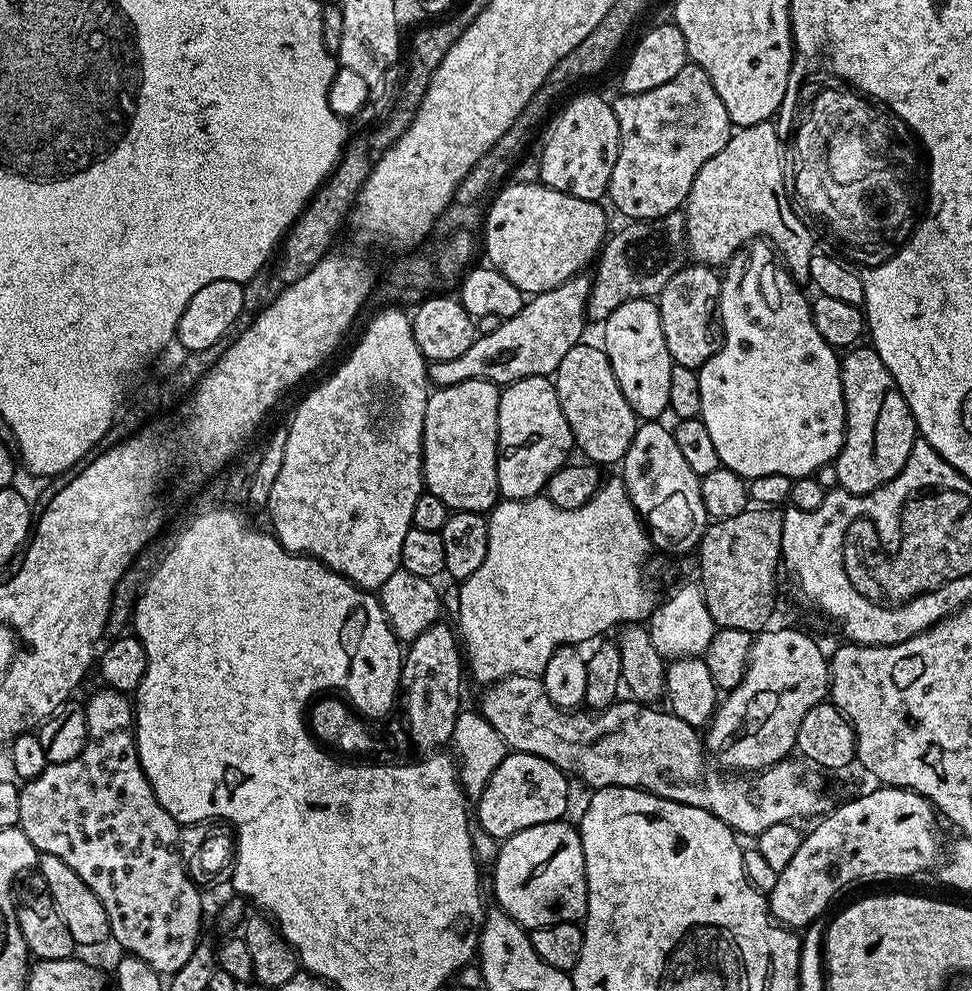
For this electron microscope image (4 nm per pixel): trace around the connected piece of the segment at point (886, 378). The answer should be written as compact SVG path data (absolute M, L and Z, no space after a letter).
M871 346L853 347L843 353L840 361L840 377L842 378L842 394L844 395L844 445L834 461L836 468L835 483L856 496L865 496L868 492L878 490L886 482L890 482L906 466L906 458L910 458L910 450L918 438L916 420L912 416L903 394L892 381L886 362Z

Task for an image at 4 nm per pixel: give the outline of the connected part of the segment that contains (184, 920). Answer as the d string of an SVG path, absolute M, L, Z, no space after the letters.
M100 686L86 703L86 711L88 745L78 758L49 764L40 776L20 788L18 826L30 838L37 853L62 858L98 894L108 915L111 939L117 940L127 955L142 958L142 962L161 974L177 972L190 962L190 954L201 943L200 919L204 916L201 889L191 875L184 873L186 860L178 847L181 825L160 805L140 765L133 701L115 688Z

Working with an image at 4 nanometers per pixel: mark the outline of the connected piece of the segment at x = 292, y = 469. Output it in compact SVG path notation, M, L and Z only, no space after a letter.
M388 308L380 312L368 324L368 329L360 336L360 341L352 348L352 353L340 364L340 369L333 376L328 376L313 392L304 396L304 401L296 408L292 416L292 424L287 425L286 458L282 462L282 470L278 470L278 479L270 490L270 498L266 505L268 516L272 519L270 525L277 542L287 552L298 552L302 556L312 556L320 560L330 570L342 573L352 583L360 588L378 590L400 569L400 555L402 542L412 526L414 502L418 502L420 493L425 491L424 467L422 466L422 434L424 433L424 419L426 418L426 402L430 395L430 381L424 356L418 350L418 342L414 342L412 321L409 313L399 312L396 308Z

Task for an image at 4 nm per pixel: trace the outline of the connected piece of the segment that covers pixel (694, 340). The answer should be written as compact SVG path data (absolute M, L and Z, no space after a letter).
M707 264L685 266L672 275L659 294L662 334L666 338L673 364L699 370L722 343L718 319L721 277L718 272L716 276L716 272L715 267Z

